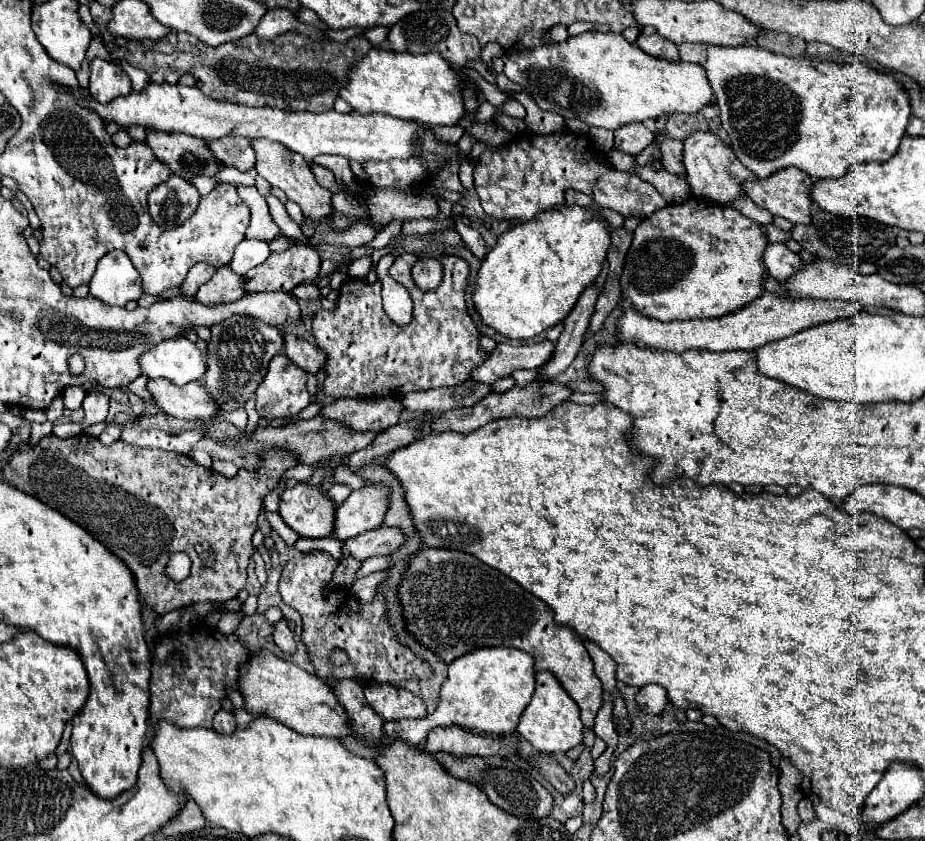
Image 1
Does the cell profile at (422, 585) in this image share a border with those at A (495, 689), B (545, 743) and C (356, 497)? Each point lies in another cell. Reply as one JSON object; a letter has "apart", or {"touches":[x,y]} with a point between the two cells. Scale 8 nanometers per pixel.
{"A":{"touches":[498,646]},"B":{"touches":[567,693]},"C":"apart"}

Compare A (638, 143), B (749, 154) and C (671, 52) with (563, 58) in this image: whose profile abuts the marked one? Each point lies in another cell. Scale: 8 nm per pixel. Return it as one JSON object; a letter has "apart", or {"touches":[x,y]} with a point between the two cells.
{"A":{"touches":[628,123]},"B":{"touches":[709,81]},"C":{"touches":[654,55]}}

